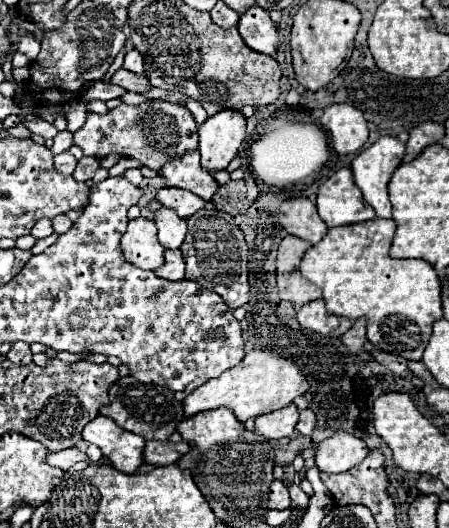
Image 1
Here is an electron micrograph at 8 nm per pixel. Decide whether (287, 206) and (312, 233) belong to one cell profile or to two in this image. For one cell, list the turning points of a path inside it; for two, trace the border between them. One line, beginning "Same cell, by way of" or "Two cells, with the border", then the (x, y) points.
Same cell, by way of (299, 223)

